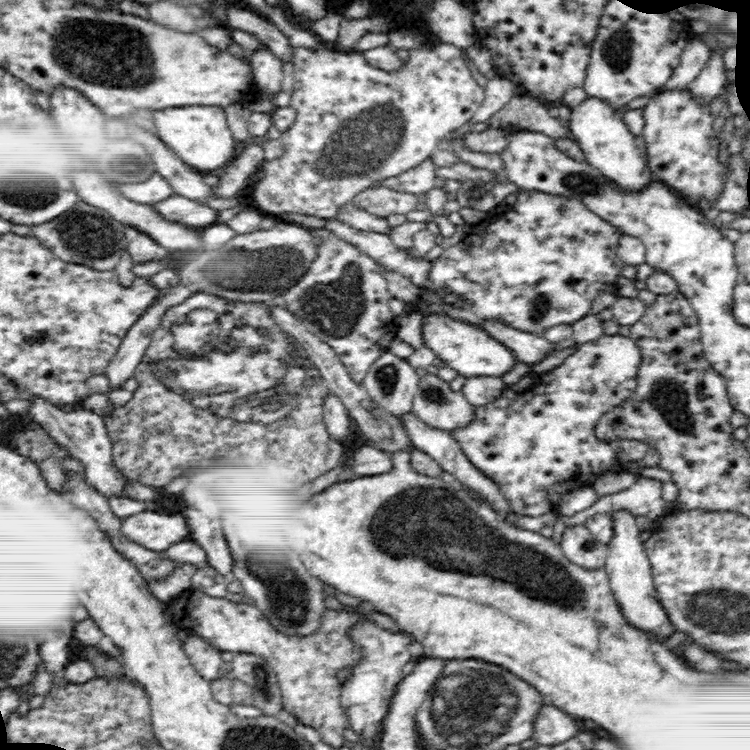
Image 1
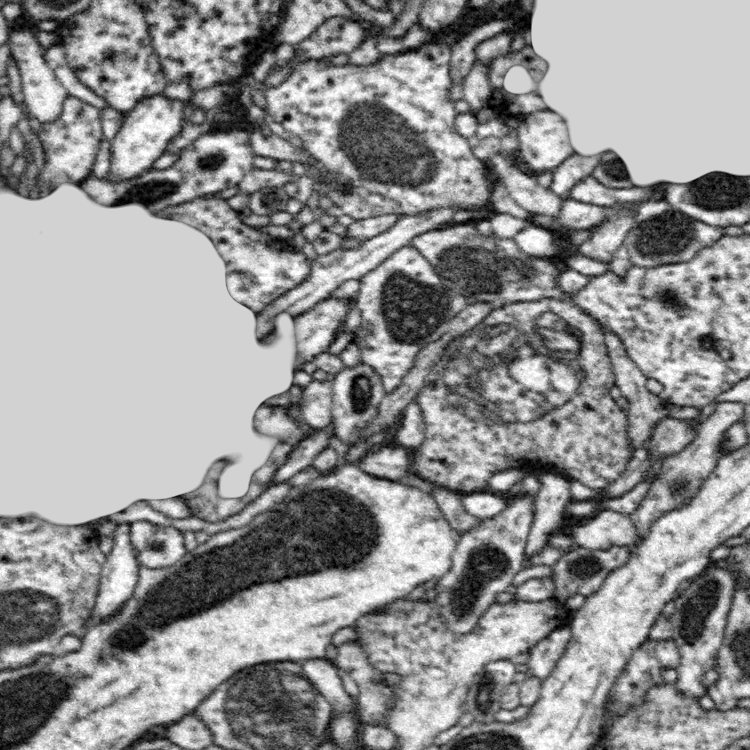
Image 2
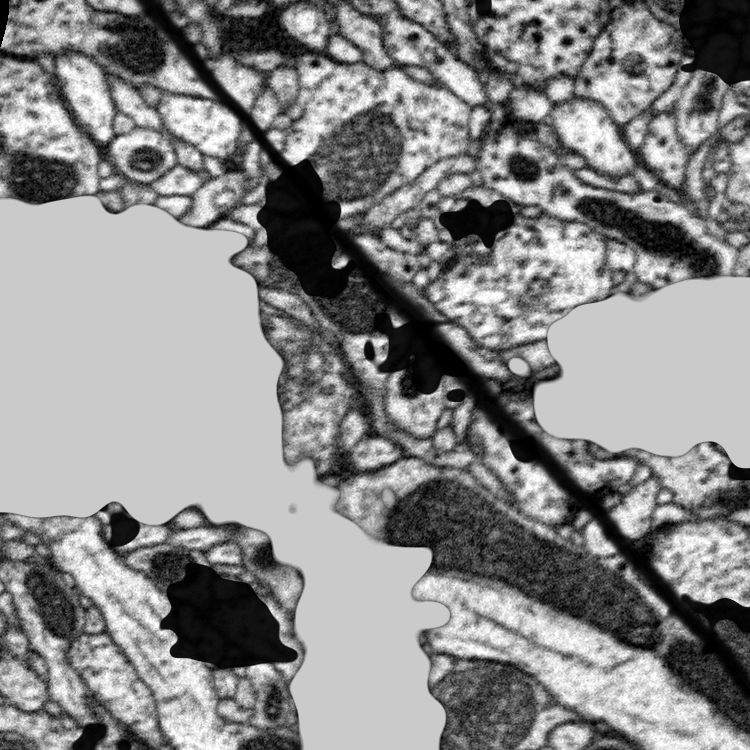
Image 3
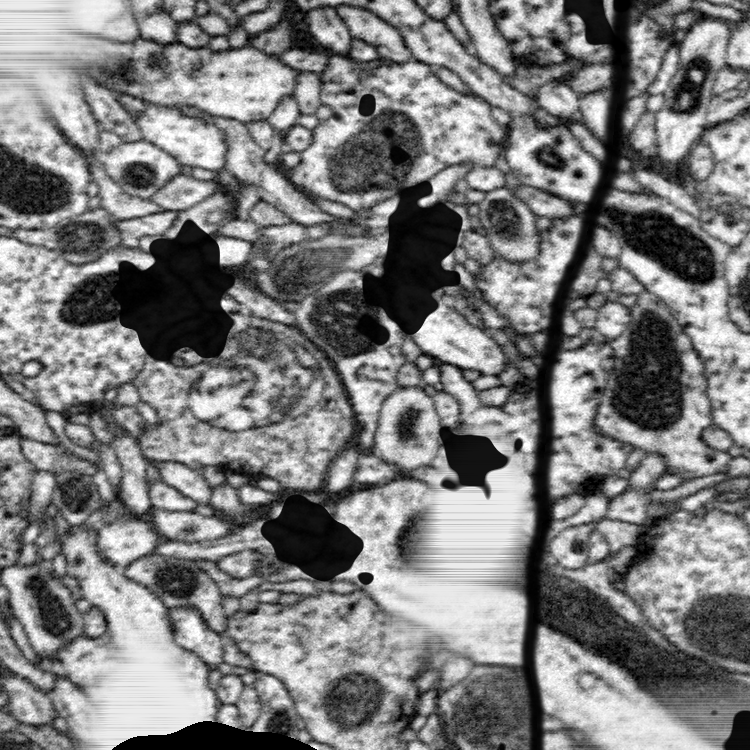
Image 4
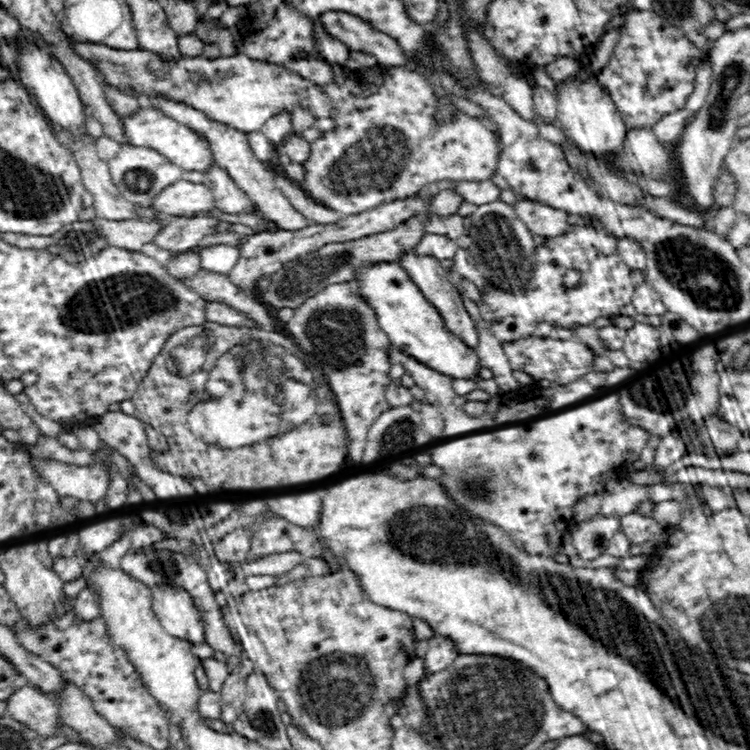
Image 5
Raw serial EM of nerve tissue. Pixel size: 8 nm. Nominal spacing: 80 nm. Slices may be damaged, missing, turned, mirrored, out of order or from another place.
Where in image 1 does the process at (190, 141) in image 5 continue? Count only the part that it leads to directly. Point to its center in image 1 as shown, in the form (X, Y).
(201, 136)

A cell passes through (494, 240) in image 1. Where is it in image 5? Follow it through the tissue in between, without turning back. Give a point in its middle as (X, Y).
(606, 286)

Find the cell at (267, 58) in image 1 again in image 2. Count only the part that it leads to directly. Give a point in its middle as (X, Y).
(476, 87)

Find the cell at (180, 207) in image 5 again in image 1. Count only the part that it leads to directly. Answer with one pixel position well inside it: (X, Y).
(152, 191)

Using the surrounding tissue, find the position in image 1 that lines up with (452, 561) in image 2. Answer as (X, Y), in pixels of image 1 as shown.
(297, 561)

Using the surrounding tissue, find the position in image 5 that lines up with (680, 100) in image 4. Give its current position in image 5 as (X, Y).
(709, 116)

